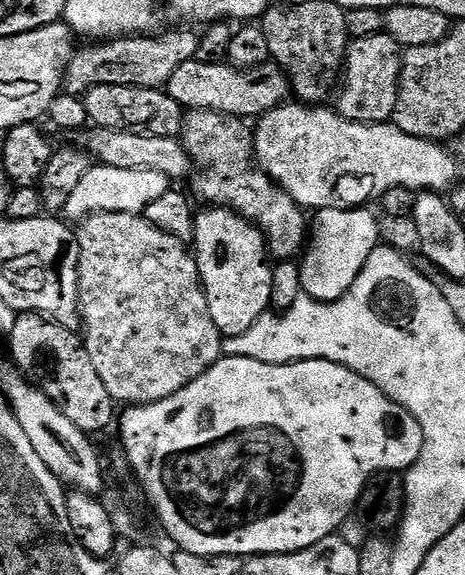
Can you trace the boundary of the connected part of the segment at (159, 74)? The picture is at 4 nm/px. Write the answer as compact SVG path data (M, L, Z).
M180 29L184 30L178 30L162 38L121 36L92 44L96 46L77 49L64 70L63 93L83 96L90 88L98 88L102 84L126 84L155 90L167 87L170 76L174 76L174 72L178 72L182 64L195 59L201 40L201 35L192 31L195 29Z

